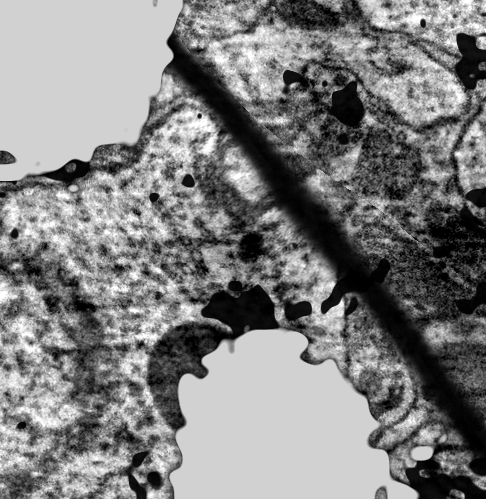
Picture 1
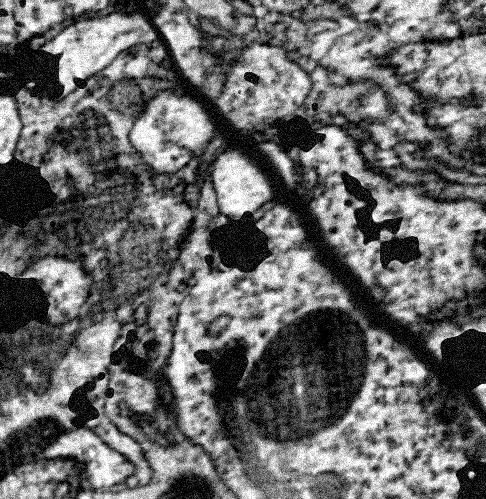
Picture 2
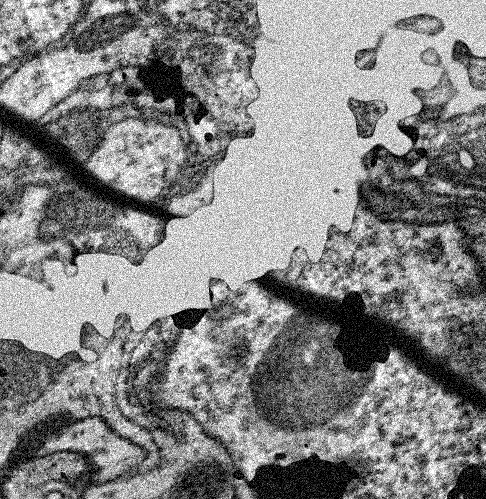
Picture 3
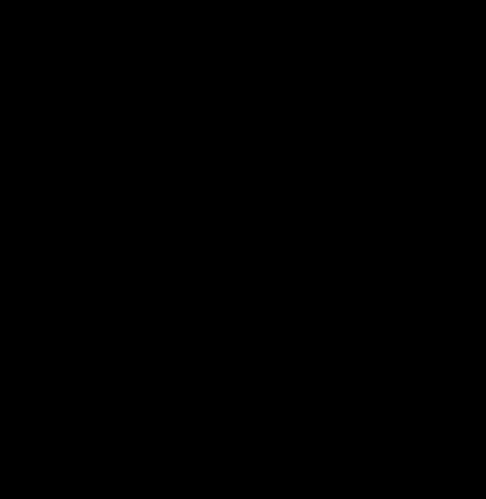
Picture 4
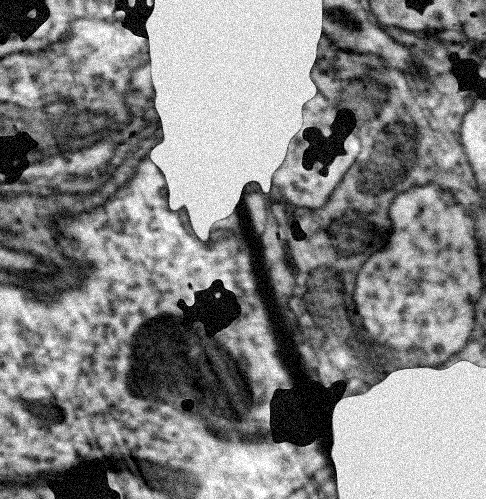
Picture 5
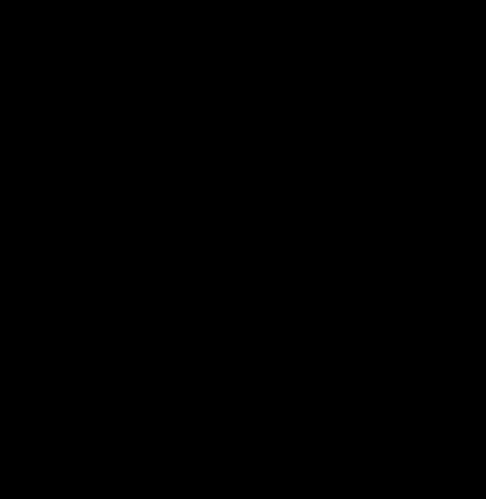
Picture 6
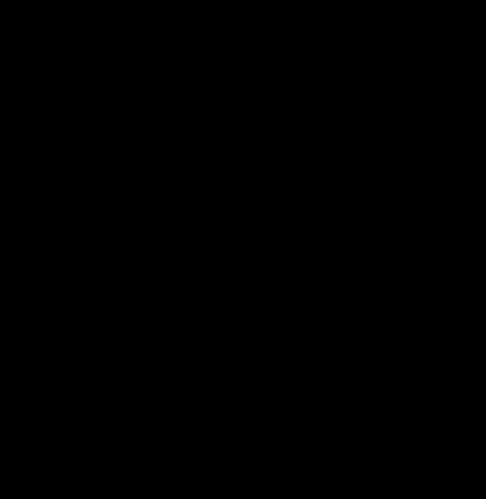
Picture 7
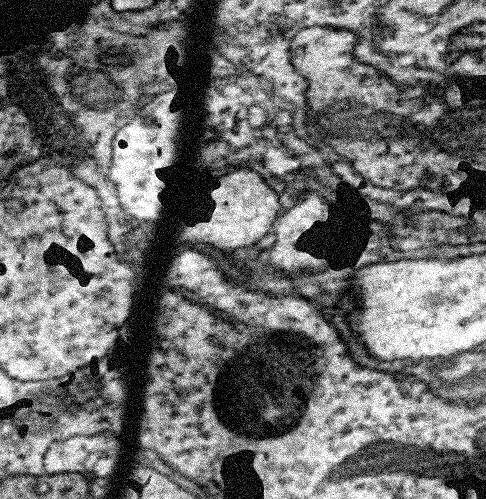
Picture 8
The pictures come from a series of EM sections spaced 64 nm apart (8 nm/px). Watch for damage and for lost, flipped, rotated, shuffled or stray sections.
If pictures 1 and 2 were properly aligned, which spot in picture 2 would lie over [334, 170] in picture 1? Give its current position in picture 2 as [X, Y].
[132, 135]

